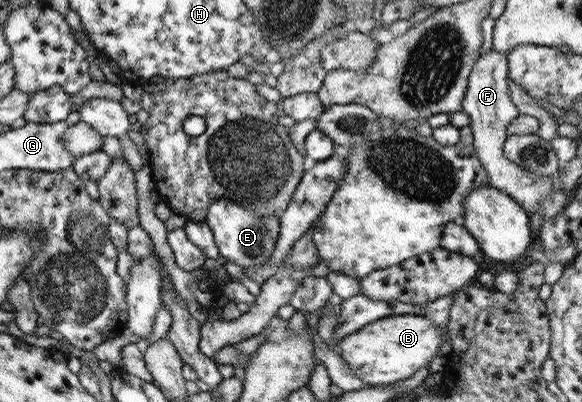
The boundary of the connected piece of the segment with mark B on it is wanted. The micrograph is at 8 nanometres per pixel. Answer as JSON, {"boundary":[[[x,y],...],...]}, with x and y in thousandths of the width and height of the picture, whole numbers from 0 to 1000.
{"boundary":[[[689,781],[646,794],[591,836],[579,878],[629,958],[667,960],[725,918],[753,881],[758,858],[761,828],[746,801],[725,784]]]}

